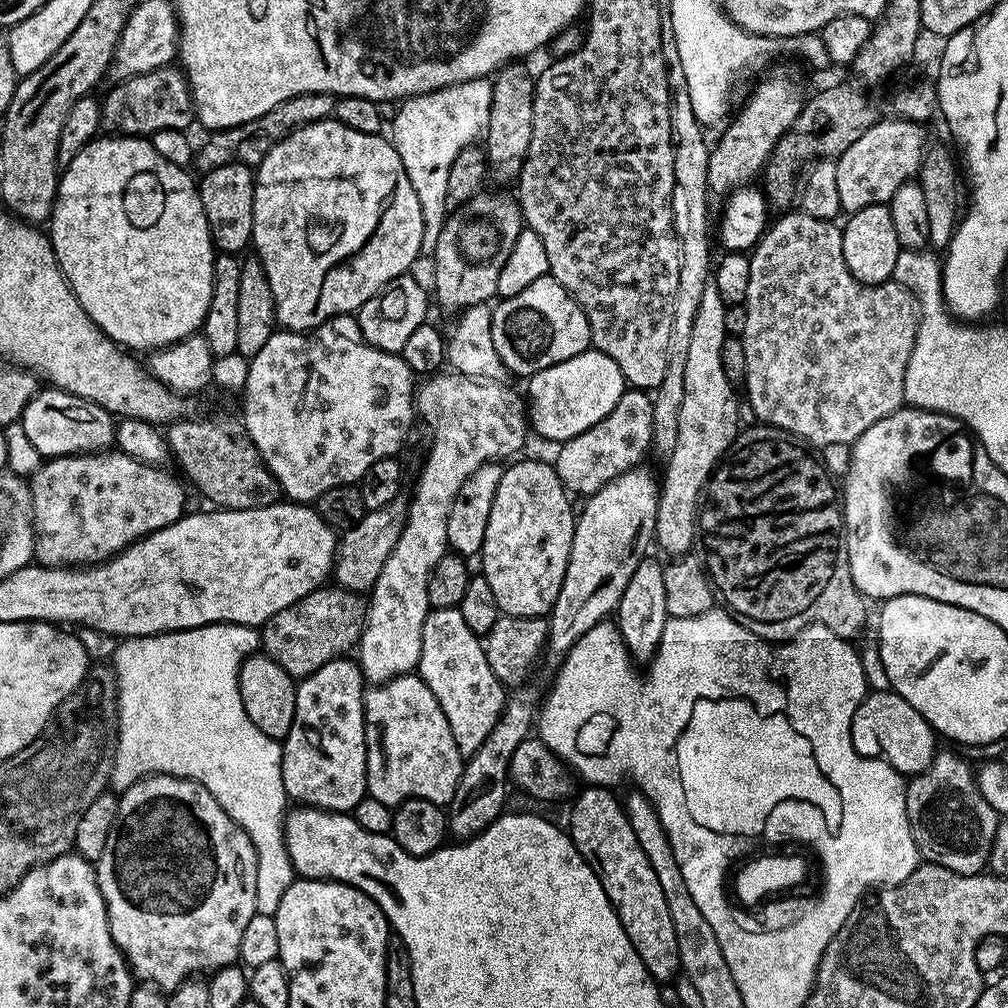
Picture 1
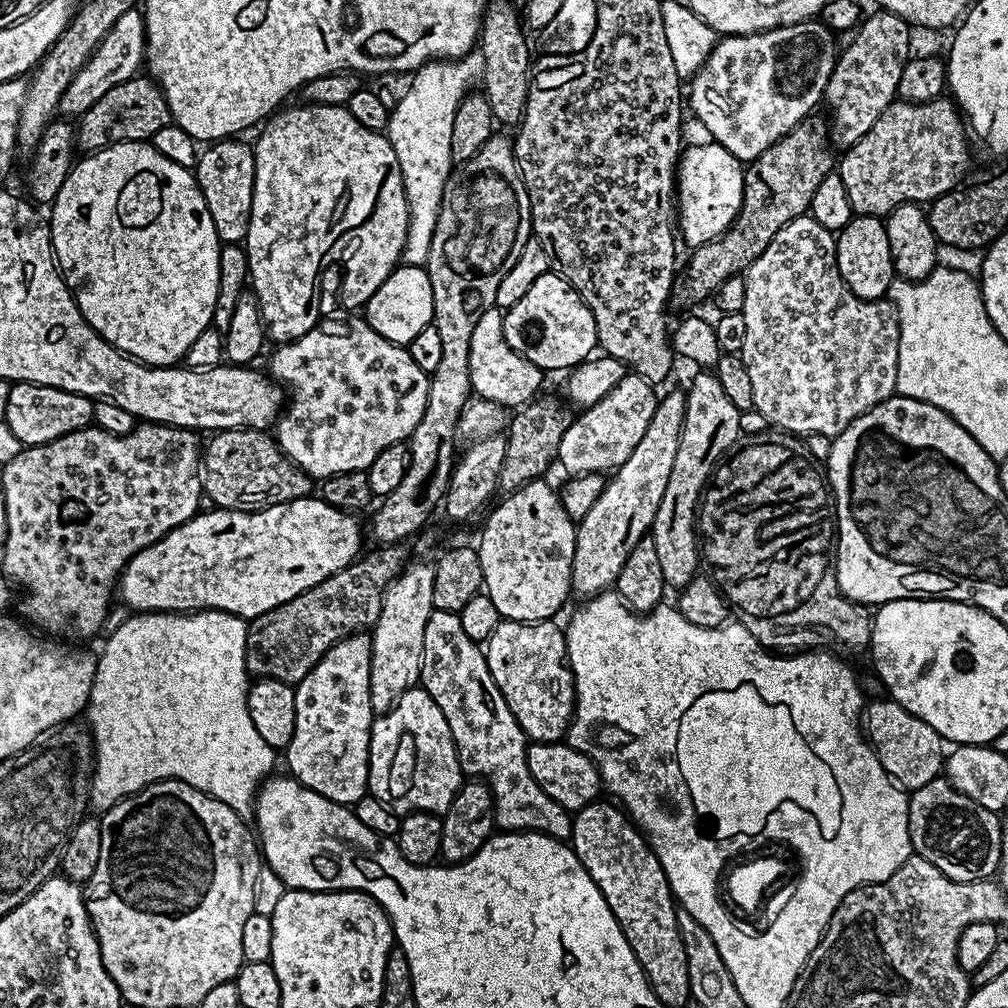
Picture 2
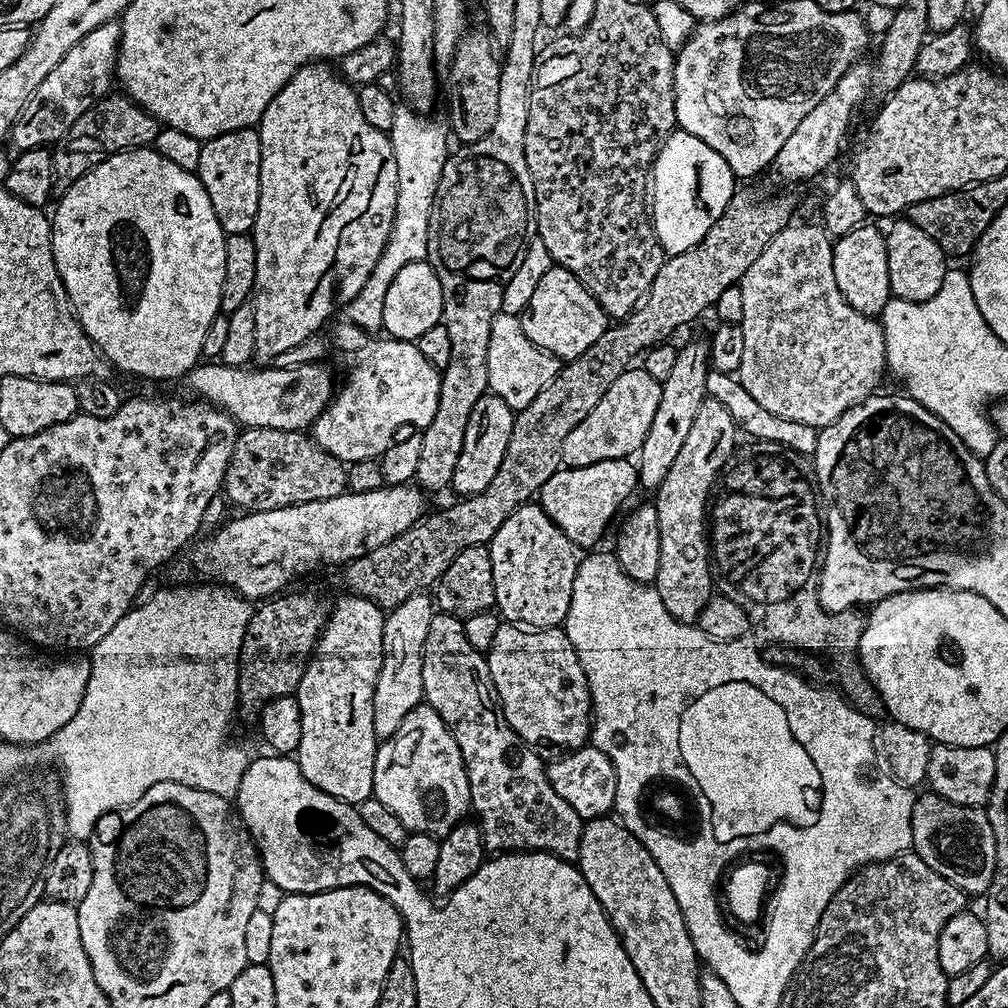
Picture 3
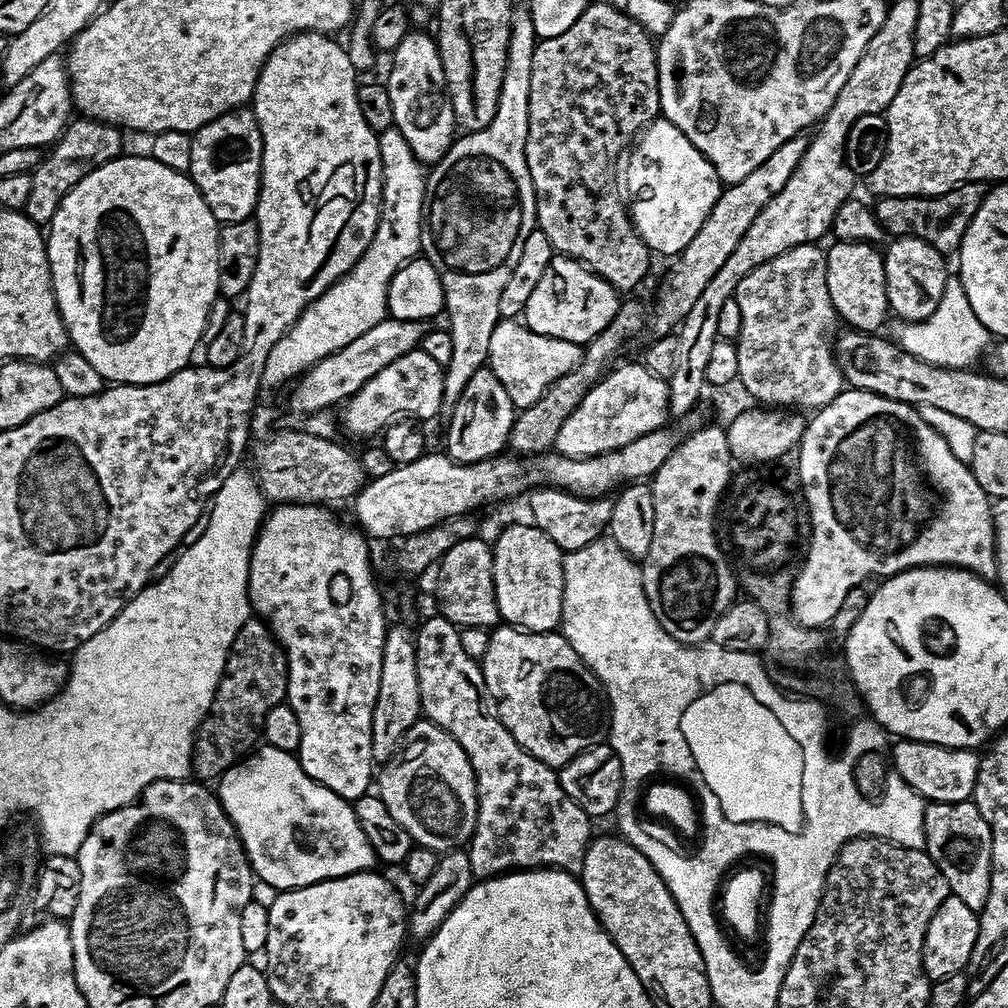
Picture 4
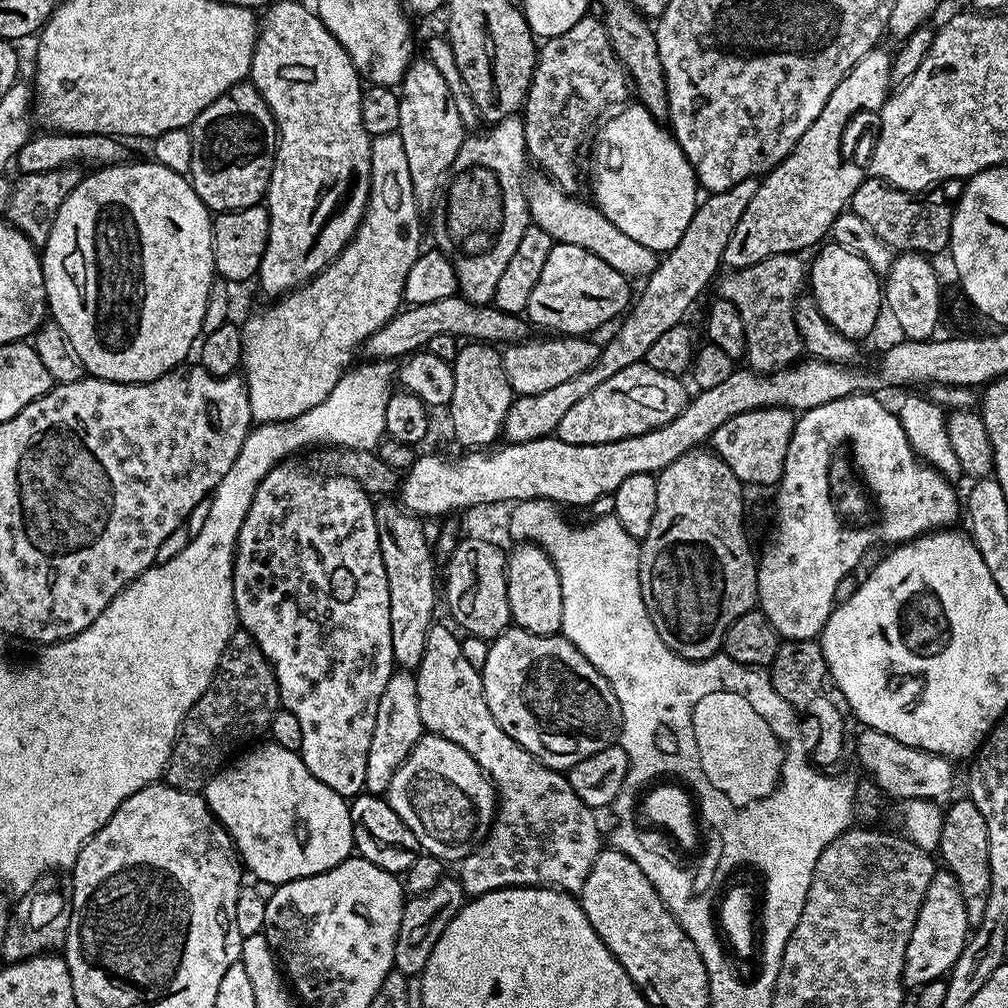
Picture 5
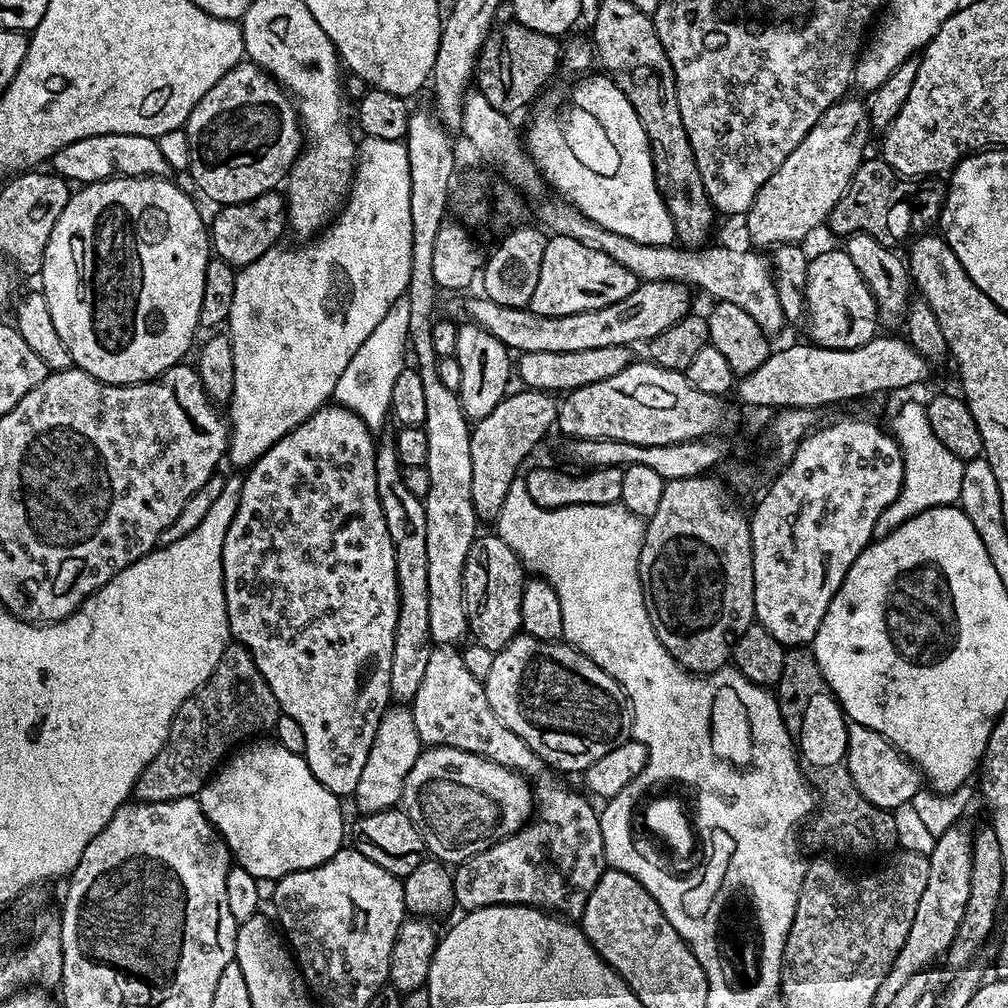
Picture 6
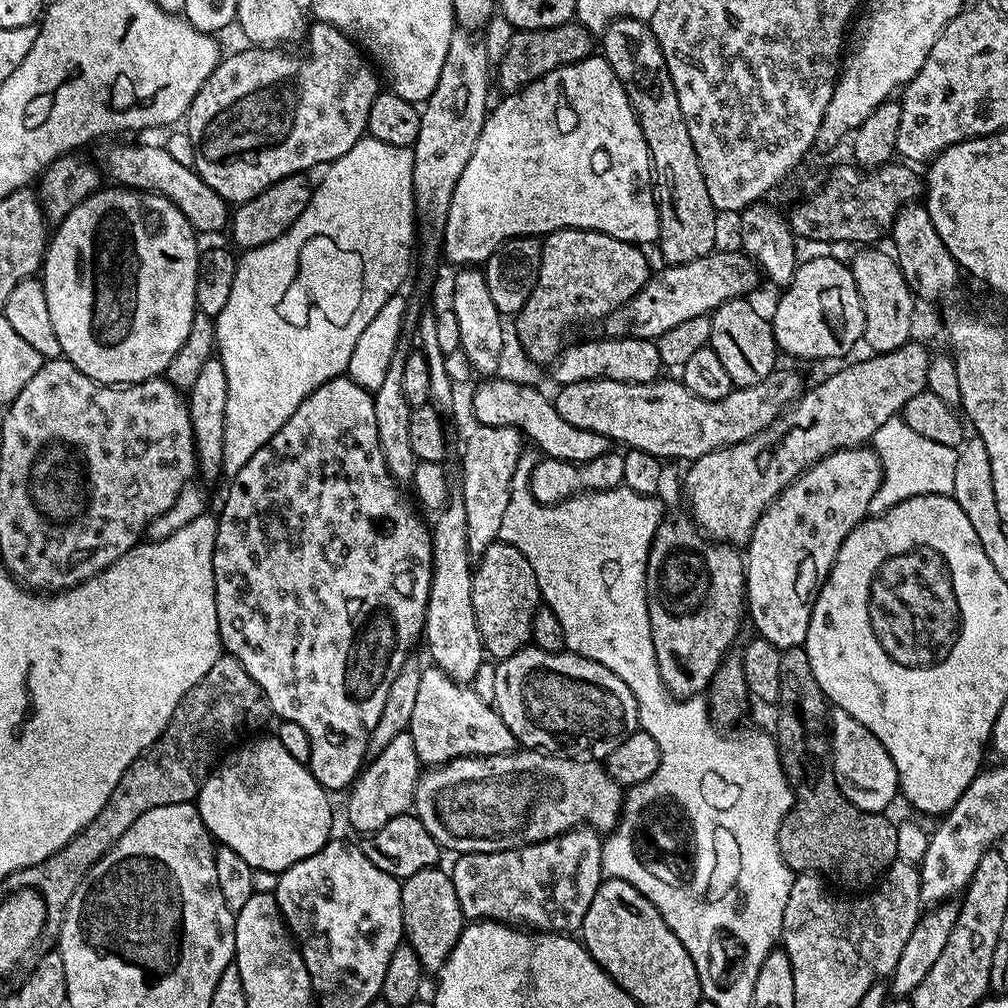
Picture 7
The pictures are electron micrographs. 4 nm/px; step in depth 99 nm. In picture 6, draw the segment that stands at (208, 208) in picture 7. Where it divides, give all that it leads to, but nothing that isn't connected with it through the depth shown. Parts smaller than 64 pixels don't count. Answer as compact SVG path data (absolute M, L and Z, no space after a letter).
M94 134L90 138L78 138L70 146L62 146L52 155L51 171L76 186L97 184L112 180L116 176L159 176L169 175L170 169L154 136L142 134Z

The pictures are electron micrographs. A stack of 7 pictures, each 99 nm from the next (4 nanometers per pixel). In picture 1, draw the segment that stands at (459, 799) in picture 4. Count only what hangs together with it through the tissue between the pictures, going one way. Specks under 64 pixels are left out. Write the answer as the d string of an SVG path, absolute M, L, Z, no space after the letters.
M419 675L395 676L384 684L369 687L364 693L364 741L368 747L366 770L368 771L367 795L378 798L378 802L390 805L401 804L410 798L422 798L446 806L454 798L458 778L464 769L464 760L450 734L450 722L438 706L434 694Z

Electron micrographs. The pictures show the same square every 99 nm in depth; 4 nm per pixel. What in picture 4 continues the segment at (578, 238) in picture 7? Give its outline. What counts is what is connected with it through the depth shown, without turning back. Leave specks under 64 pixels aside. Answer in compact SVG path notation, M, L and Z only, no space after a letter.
M556 254L546 270L542 270L542 278L538 278L534 292L526 302L522 320L534 334L546 334L583 346L606 330L621 303L621 293L597 272L585 268L578 260Z

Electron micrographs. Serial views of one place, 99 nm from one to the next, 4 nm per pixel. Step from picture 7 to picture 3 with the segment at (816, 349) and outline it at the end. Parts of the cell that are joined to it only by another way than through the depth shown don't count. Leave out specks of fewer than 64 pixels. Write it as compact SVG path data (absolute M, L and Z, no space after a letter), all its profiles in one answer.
M865 222L860 227L850 230L850 234L839 237L832 245L834 258L834 279L838 282L838 290L842 290L842 298L854 306L863 316L879 317L880 311L892 296L890 290L890 274L886 258L885 233L875 228L875 223Z

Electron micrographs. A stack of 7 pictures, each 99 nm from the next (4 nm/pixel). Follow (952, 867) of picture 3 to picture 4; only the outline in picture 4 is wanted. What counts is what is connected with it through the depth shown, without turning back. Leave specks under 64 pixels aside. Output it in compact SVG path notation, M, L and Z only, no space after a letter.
M972 800L962 802L929 803L924 809L924 846L928 857L935 862L938 870L942 870L942 878L946 878L951 895L962 898L970 910L977 914L986 906L986 894L990 894L990 854L992 853L992 835L986 818L982 818L982 810Z

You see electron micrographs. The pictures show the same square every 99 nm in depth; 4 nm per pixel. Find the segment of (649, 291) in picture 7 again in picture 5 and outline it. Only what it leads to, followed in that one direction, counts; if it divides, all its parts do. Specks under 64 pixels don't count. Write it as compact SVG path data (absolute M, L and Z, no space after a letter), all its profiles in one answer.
M457 294L450 298L438 298L438 302L413 304L397 311L380 330L369 336L366 341L368 356L372 358L407 357L409 354L423 349L430 338L439 336L455 336L468 342L487 342L493 346L507 346L529 339L530 324L514 312L503 312L498 307L487 304L472 304Z

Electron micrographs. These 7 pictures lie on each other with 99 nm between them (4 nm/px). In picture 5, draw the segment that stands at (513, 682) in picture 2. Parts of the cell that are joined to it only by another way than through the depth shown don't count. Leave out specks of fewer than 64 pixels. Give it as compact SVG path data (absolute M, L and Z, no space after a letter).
M509 626L502 635L488 645L486 666L480 672L486 706L490 706L490 714L536 760L543 762L547 768L567 770L582 758L590 758L590 754L598 754L598 750L606 750L620 739L622 726L622 706L612 688L611 681L596 669L577 648L565 640L563 635L553 634L539 636L527 632L519 626Z

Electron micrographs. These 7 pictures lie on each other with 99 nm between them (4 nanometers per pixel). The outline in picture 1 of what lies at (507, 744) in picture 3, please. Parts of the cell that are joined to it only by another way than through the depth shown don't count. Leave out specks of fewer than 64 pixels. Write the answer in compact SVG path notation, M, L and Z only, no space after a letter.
M459 607L431 609L422 626L422 654L418 675L426 682L430 694L438 702L446 722L450 722L450 734L458 746L461 757L467 758L486 742L486 734L494 730L504 709L505 685L490 670L490 662L484 653L481 637L466 626Z

